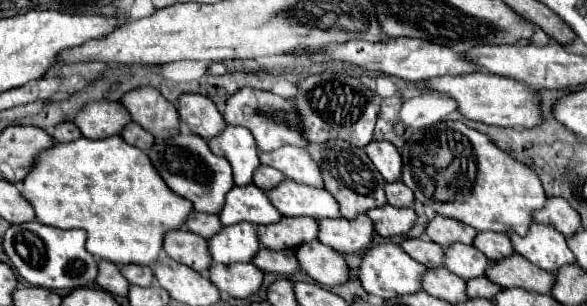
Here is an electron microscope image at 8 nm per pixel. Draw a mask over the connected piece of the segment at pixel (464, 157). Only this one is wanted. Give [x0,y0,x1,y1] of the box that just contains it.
[400,122,546,236]

